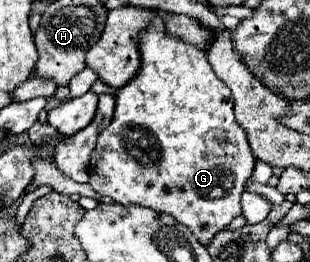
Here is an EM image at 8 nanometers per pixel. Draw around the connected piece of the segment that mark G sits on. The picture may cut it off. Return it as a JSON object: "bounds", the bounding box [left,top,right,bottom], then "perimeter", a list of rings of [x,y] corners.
{"bounds":[89,18,255,246],"perimeter":[[[153,18],[151,26],[141,32],[141,70],[139,70],[137,78],[133,78],[127,86],[117,90],[115,98],[117,98],[117,106],[115,106],[113,122],[99,134],[97,146],[93,150],[91,168],[89,168],[91,176],[99,176],[105,182],[89,182],[89,184],[93,186],[93,190],[99,196],[109,196],[109,198],[113,198],[119,204],[139,204],[139,206],[145,206],[145,208],[153,208],[157,212],[173,214],[173,218],[177,218],[181,224],[185,224],[197,236],[197,240],[203,246],[207,246],[217,232],[225,230],[231,224],[231,220],[241,214],[241,192],[245,190],[245,184],[251,178],[253,168],[255,168],[255,158],[253,158],[253,154],[249,150],[249,142],[245,142],[245,130],[241,130],[241,126],[237,126],[235,116],[233,116],[231,90],[225,86],[225,82],[221,82],[213,74],[205,50],[197,50],[197,48],[181,42],[179,38],[169,38],[165,34],[165,24],[159,18]]]}

